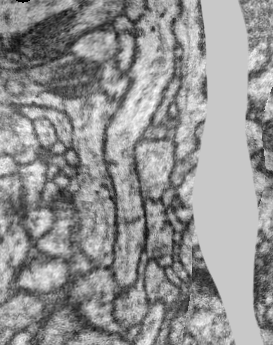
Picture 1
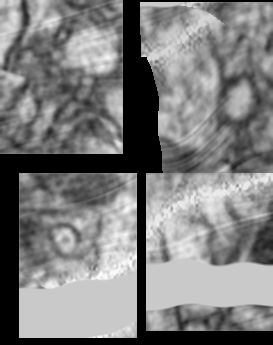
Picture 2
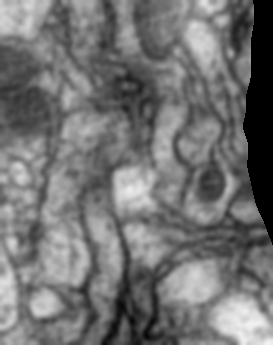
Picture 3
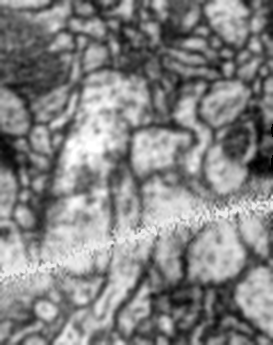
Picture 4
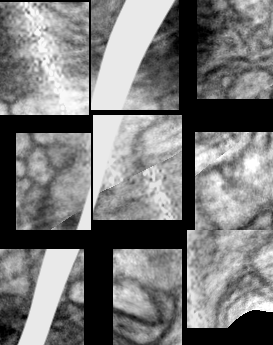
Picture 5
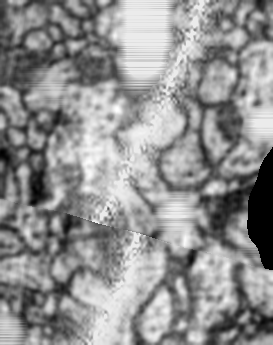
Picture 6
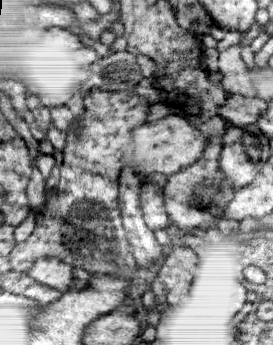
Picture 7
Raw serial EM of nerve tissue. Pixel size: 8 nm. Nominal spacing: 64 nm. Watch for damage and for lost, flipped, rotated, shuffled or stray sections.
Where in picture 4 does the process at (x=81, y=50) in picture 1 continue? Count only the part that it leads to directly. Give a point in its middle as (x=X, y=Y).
(x=62, y=42)

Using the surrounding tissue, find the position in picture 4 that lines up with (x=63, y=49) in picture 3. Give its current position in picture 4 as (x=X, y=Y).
(x=92, y=12)

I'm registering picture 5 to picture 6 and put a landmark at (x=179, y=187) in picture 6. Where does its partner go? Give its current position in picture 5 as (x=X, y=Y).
(x=251, y=206)

